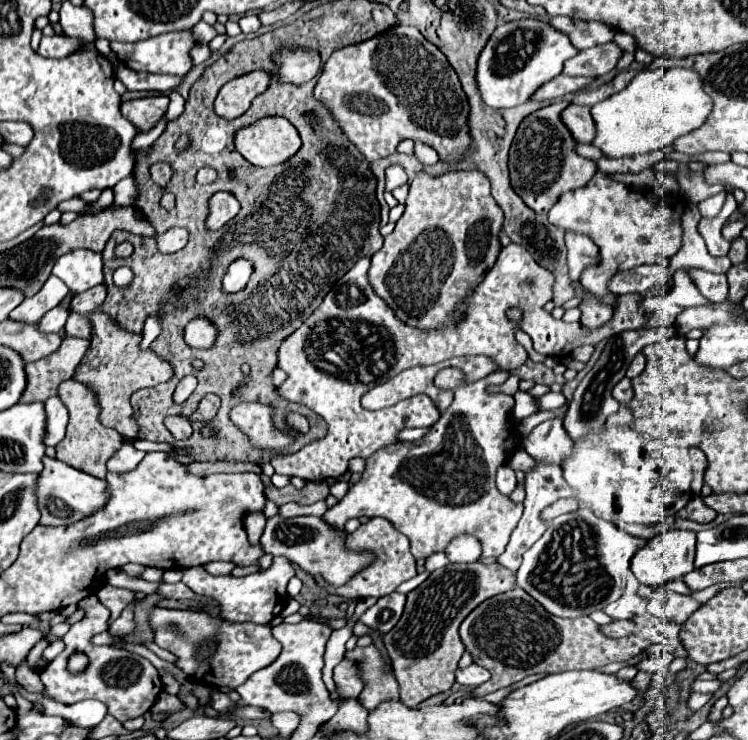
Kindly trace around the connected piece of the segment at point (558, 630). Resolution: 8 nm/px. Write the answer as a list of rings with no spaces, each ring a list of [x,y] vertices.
[[[519,587],[483,601],[473,613],[467,615],[467,619],[461,623],[459,633],[465,649],[471,651],[473,661],[491,673],[491,679],[487,683],[471,691],[473,697],[485,697],[535,673],[553,675],[569,669],[603,667],[615,661],[625,663],[637,657],[651,644],[660,643],[661,637],[643,627],[637,627],[637,633],[621,639],[605,637],[599,633],[599,627],[591,617],[555,617]]]

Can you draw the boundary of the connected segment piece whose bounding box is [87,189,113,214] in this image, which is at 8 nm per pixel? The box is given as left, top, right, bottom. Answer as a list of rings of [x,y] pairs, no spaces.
[[[105,189],[95,202],[87,206],[87,213],[91,214],[92,212],[105,209],[105,207],[109,207],[111,203],[113,203],[113,189]]]

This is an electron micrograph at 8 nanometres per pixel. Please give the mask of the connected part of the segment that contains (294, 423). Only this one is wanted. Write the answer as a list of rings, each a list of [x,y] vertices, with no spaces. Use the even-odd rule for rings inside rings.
[[[291,412],[287,415],[286,423],[288,429],[295,431],[297,434],[306,434],[310,429],[308,420],[296,412]]]

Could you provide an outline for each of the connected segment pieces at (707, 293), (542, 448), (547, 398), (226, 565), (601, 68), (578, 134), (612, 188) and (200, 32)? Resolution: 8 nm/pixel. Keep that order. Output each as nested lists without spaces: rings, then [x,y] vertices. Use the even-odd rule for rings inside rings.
[[[687,269],[689,279],[697,285],[699,293],[713,303],[729,303],[727,297],[727,277],[715,275],[703,269]]]
[[[553,417],[541,425],[537,425],[529,437],[523,439],[525,451],[539,461],[551,461],[561,465],[563,459],[571,453],[573,441],[563,427],[563,417]]]
[[[552,391],[545,393],[543,397],[537,397],[537,399],[535,399],[539,411],[545,411],[545,409],[557,409],[557,407],[561,407],[565,402],[566,398],[561,392],[556,393]]]
[[[221,561],[210,562],[204,565],[205,570],[214,576],[229,575],[234,567],[236,567],[234,563]]]
[[[613,41],[605,43],[605,45],[591,47],[591,49],[583,49],[575,57],[565,61],[563,73],[573,75],[573,77],[599,77],[599,75],[605,75],[611,69],[615,69],[621,53],[623,51]]]
[[[571,105],[561,113],[561,121],[569,127],[571,135],[579,143],[591,143],[595,137],[595,125],[589,113],[591,107],[585,105]]]
[[[595,173],[593,179],[575,191],[567,191],[551,207],[549,221],[559,229],[585,233],[599,248],[599,263],[581,273],[581,284],[595,295],[605,297],[609,291],[605,283],[617,271],[629,271],[639,265],[669,265],[669,259],[681,247],[681,215],[685,211],[681,195],[655,195],[651,191],[631,189],[615,183],[605,173]]]
[[[199,21],[199,23],[197,23],[197,25],[193,25],[189,31],[191,31],[193,39],[195,39],[195,41],[199,41],[199,43],[203,43],[203,41],[205,41],[205,43],[209,43],[209,41],[217,35],[217,31],[215,31],[213,27],[209,27],[205,21]]]

